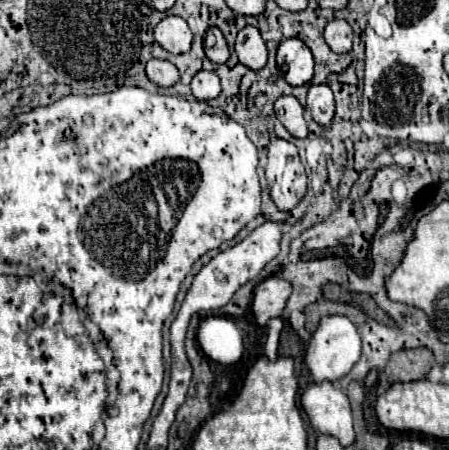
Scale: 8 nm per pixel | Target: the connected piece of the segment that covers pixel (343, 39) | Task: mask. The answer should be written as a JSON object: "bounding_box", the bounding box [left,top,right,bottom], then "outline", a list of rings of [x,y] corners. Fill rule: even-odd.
{"bounding_box":[324,18,352,54],"outline":[[[334,18],[332,22],[328,22],[324,28],[324,38],[330,50],[336,54],[352,50],[352,28],[346,20]]]}

